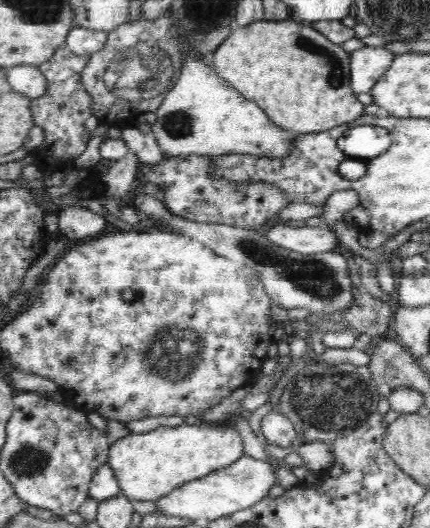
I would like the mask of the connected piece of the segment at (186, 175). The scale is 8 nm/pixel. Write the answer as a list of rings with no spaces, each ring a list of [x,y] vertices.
[[[188,152],[188,157],[176,157],[168,155],[166,161],[160,167],[148,169],[144,167],[144,177],[156,186],[163,186],[162,200],[166,207],[176,215],[189,219],[190,221],[199,221],[200,223],[222,223],[224,225],[232,225],[244,229],[256,228],[256,225],[262,225],[268,217],[272,215],[280,215],[284,209],[288,209],[292,203],[287,200],[287,195],[278,189],[275,185],[242,185],[242,187],[232,187],[228,183],[222,181],[210,181],[208,173],[210,173],[210,155],[205,152]]]

